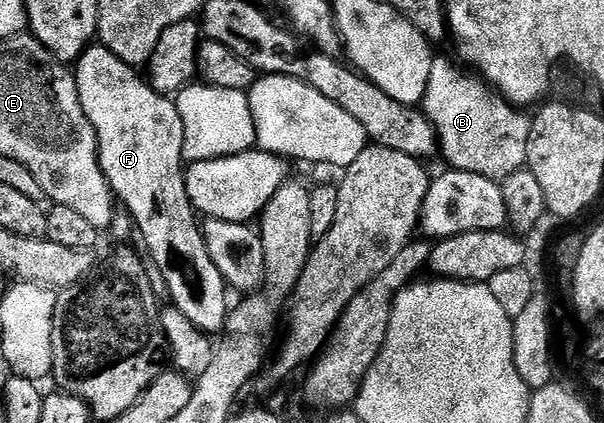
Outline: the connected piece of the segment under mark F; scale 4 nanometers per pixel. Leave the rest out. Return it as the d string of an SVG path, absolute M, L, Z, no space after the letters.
M95 42L92 43L90 46L88 46L83 53L79 56L78 60L75 61L73 64L73 75L75 78L75 85L77 86L77 94L79 95L79 102L81 104L81 110L85 112L85 118L89 118L89 122L93 126L93 130L97 134L97 142L99 143L99 165L101 166L101 170L105 174L105 178L109 182L109 186L111 187L111 191L115 193L116 201L120 205L123 204L125 207L127 207L127 212L129 215L132 216L133 219L135 219L135 224L137 227L139 227L139 232L141 235L143 235L143 244L145 247L147 247L147 252L149 255L151 255L150 263L153 265L155 263L155 268L157 271L159 271L159 276L161 279L163 279L163 284L165 287L167 287L167 292L169 295L171 295L171 300L169 300L170 307L176 308L177 310L181 310L181 314L185 314L185 318L189 318L189 322L193 322L193 326L197 326L202 332L206 332L208 334L219 334L223 331L223 323L227 321L227 313L229 311L229 303L227 304L227 295L229 295L229 289L227 287L227 284L224 282L224 280L221 278L221 270L217 270L217 266L213 266L213 258L209 258L209 250L205 246L205 242L203 241L203 228L201 227L200 221L197 219L197 213L195 210L195 207L191 205L189 202L189 198L187 197L187 191L185 190L185 182L183 181L183 177L185 175L185 161L183 158L183 143L185 142L185 126L181 122L181 114L179 113L179 106L178 103L172 97L170 96L163 96L159 92L155 92L152 90L151 85L148 84L140 75L137 77L136 72L138 72L132 65L123 63L115 54L110 52L107 48L104 48L102 44Z

